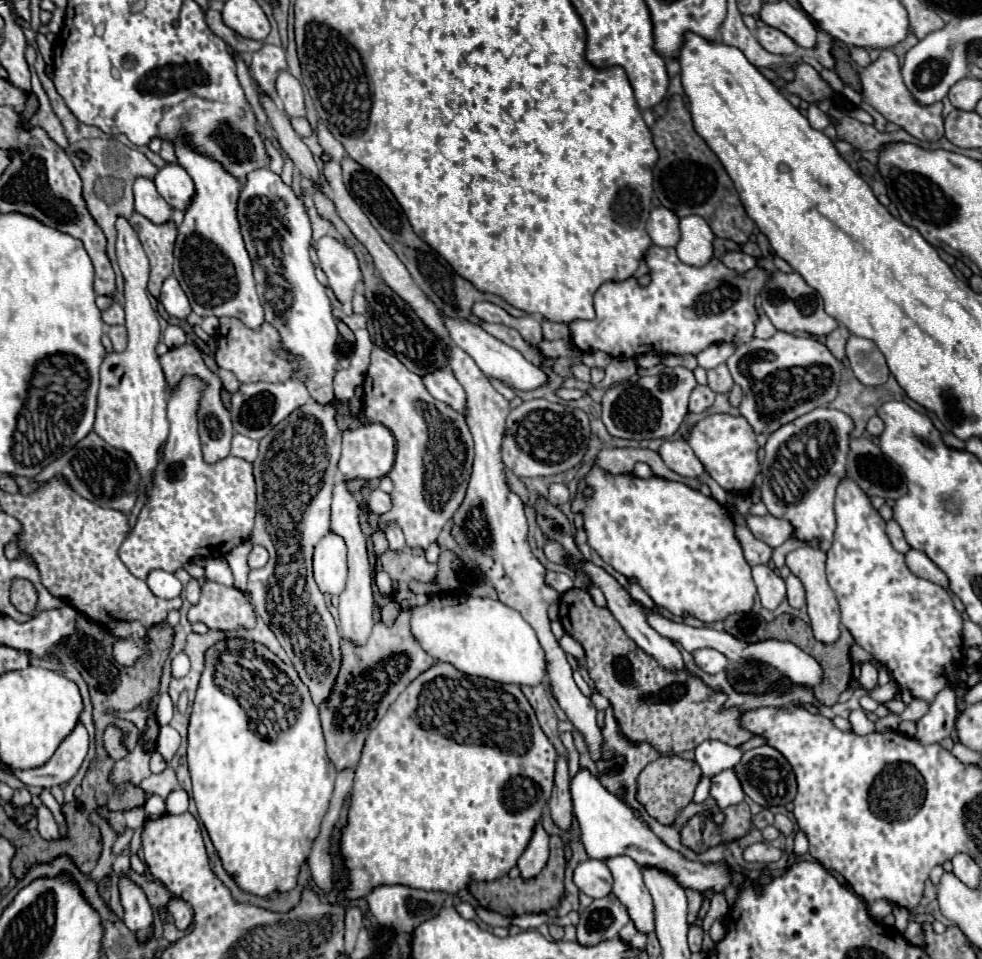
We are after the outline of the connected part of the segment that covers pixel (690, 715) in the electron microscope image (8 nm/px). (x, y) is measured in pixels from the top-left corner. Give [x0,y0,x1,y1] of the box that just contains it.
[559,588,755,754]

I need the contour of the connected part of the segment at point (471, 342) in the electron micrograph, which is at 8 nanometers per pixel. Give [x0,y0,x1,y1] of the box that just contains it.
[445,318,549,392]

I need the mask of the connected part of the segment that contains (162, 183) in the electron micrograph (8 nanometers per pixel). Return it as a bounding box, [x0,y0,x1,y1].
[155,164,195,212]

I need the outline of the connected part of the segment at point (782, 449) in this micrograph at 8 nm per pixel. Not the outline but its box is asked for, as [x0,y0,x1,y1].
[761,408,853,550]

